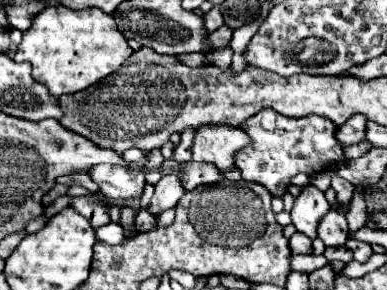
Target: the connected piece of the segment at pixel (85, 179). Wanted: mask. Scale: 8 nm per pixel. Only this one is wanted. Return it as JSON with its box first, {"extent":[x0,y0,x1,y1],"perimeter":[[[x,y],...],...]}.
{"extent":[65,172,99,192],"perimeter":[[[81,172],[81,174],[69,174],[67,178],[65,178],[65,184],[67,186],[71,186],[71,184],[81,184],[83,188],[87,188],[89,192],[97,192],[99,190],[99,186],[91,180],[91,176],[89,174],[85,174],[85,172]]]}

